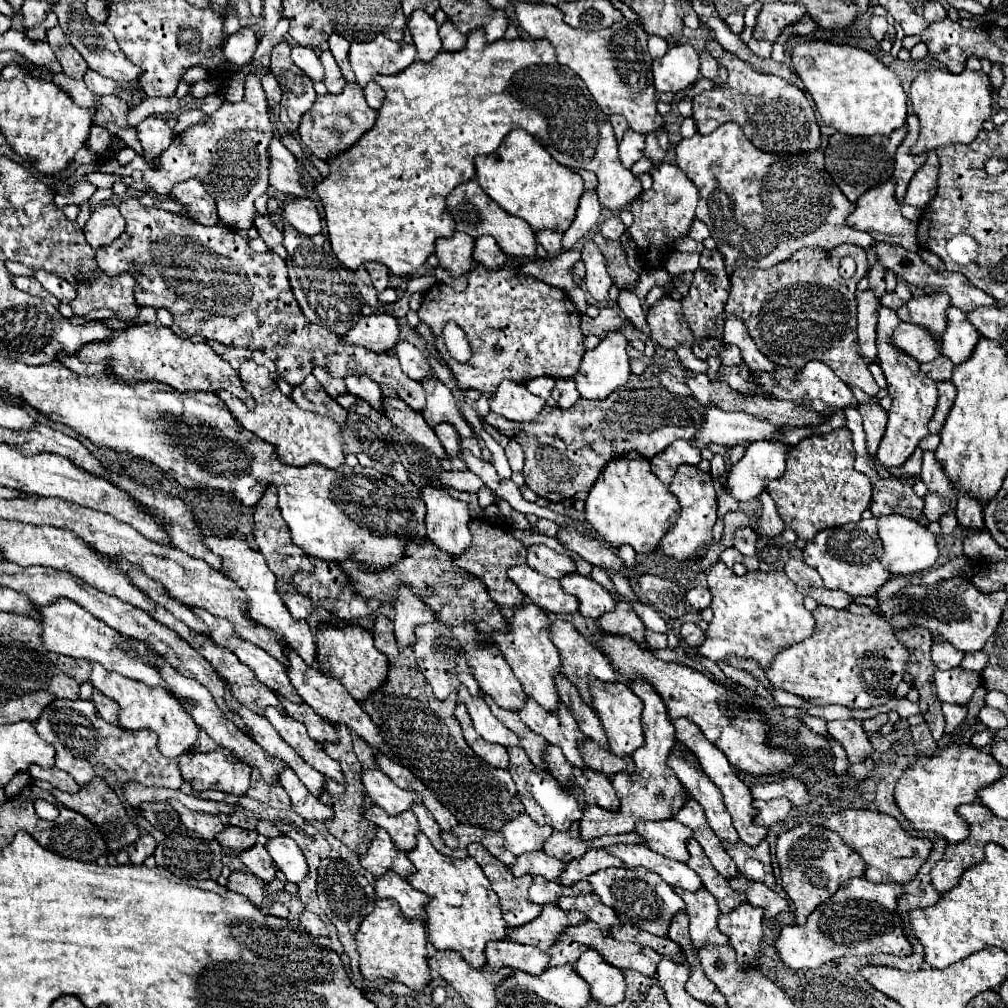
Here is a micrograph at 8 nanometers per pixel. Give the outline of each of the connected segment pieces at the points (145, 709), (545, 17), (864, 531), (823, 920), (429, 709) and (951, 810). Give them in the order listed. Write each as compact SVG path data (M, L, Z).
M99 663L93 665L91 683L95 689L99 689L101 693L105 693L107 697L117 701L117 705L119 705L117 719L119 719L121 727L125 727L125 729L147 727L147 729L155 731L159 737L157 749L165 757L179 757L181 753L189 751L193 747L193 743L197 741L199 727L193 723L189 713L185 713L185 709L177 703L177 699L171 693L167 693L163 687L147 687L147 685L131 681L127 677L109 677L109 671L105 667L101 667Z
M523 3L515 5L517 21L531 39L547 39L557 51L557 61L573 69L589 87L597 105L605 115L619 113L627 119L629 129L647 135L649 131L663 129L665 121L657 111L651 75L651 55L647 51L647 33L633 21L621 21L603 31L585 31L565 25L561 11L547 3Z
M875 517L833 529L823 529L817 533L815 541L807 543L803 549L803 561L821 575L827 589L841 589L853 597L871 597L893 577L893 573L881 565L881 555L883 547L877 535Z
M865 877L849 879L847 885L843 885L829 901L821 903L801 927L783 927L781 935L777 939L777 951L783 959L783 963L791 969L815 969L823 963L829 963L833 959L845 957L845 955L871 955L871 953L891 953L891 955L911 955L913 947L905 935L901 913L899 913L899 897L903 895L903 885L887 883L887 885L875 885L867 881Z
M377 617L373 627L375 647L389 659L389 677L381 689L367 697L361 707L379 727L387 747L395 757L417 775L433 791L433 795L459 819L481 829L499 831L509 819L525 813L517 795L517 787L507 769L489 767L465 743L461 727L453 715L457 695L437 701L427 679L419 673L413 649L399 651L393 635L393 623L387 617Z
M949 745L941 755L917 757L913 767L901 775L895 787L895 799L915 829L935 831L949 843L959 843L967 839L969 825L957 817L957 807L963 803L973 803L979 789L1001 777L1003 767L993 759L991 753L983 749L977 751L971 745Z

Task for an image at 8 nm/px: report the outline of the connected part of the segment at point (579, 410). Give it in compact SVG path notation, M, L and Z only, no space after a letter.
M663 387L613 391L601 401L579 399L569 409L545 405L533 423L509 423L503 417L495 417L495 429L515 439L525 451L523 475L527 487L553 503L571 499L579 489L591 489L601 469L615 457L637 453L651 459L675 439L695 443L699 425L699 401L673 395Z

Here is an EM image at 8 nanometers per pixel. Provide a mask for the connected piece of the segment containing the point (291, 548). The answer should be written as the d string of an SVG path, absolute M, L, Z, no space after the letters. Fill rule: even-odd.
M269 485L265 495L259 499L259 503L255 505L255 513L253 513L253 525L255 525L255 541L257 541L257 547L259 551L265 555L267 559L267 565L269 569L273 571L273 575L277 577L277 593L281 595L285 607L289 609L289 613L293 615L293 619L307 619L313 611L313 603L309 597L305 595L299 595L297 591L293 591L293 583L291 583L291 577L297 573L297 571L303 571L303 573L309 573L313 571L313 563L309 561L309 557L291 541L291 535L289 535L289 527L287 523L283 521L281 517L281 511L277 507L277 487L275 485Z

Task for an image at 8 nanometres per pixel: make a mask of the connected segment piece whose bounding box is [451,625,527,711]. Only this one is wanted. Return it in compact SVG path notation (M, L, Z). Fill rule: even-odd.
M467 625L467 627L453 627L453 637L461 643L465 655L467 655L467 663L471 667L471 673L475 677L475 681L479 683L481 687L481 693L483 695L489 695L501 709L507 709L507 711L519 711L521 709L521 703L525 703L527 695L521 687L521 683L517 681L517 677L513 675L509 663L503 659L503 655L499 653L497 645L489 643L485 647L479 647L481 643L477 643L477 631L473 629L473 625Z

